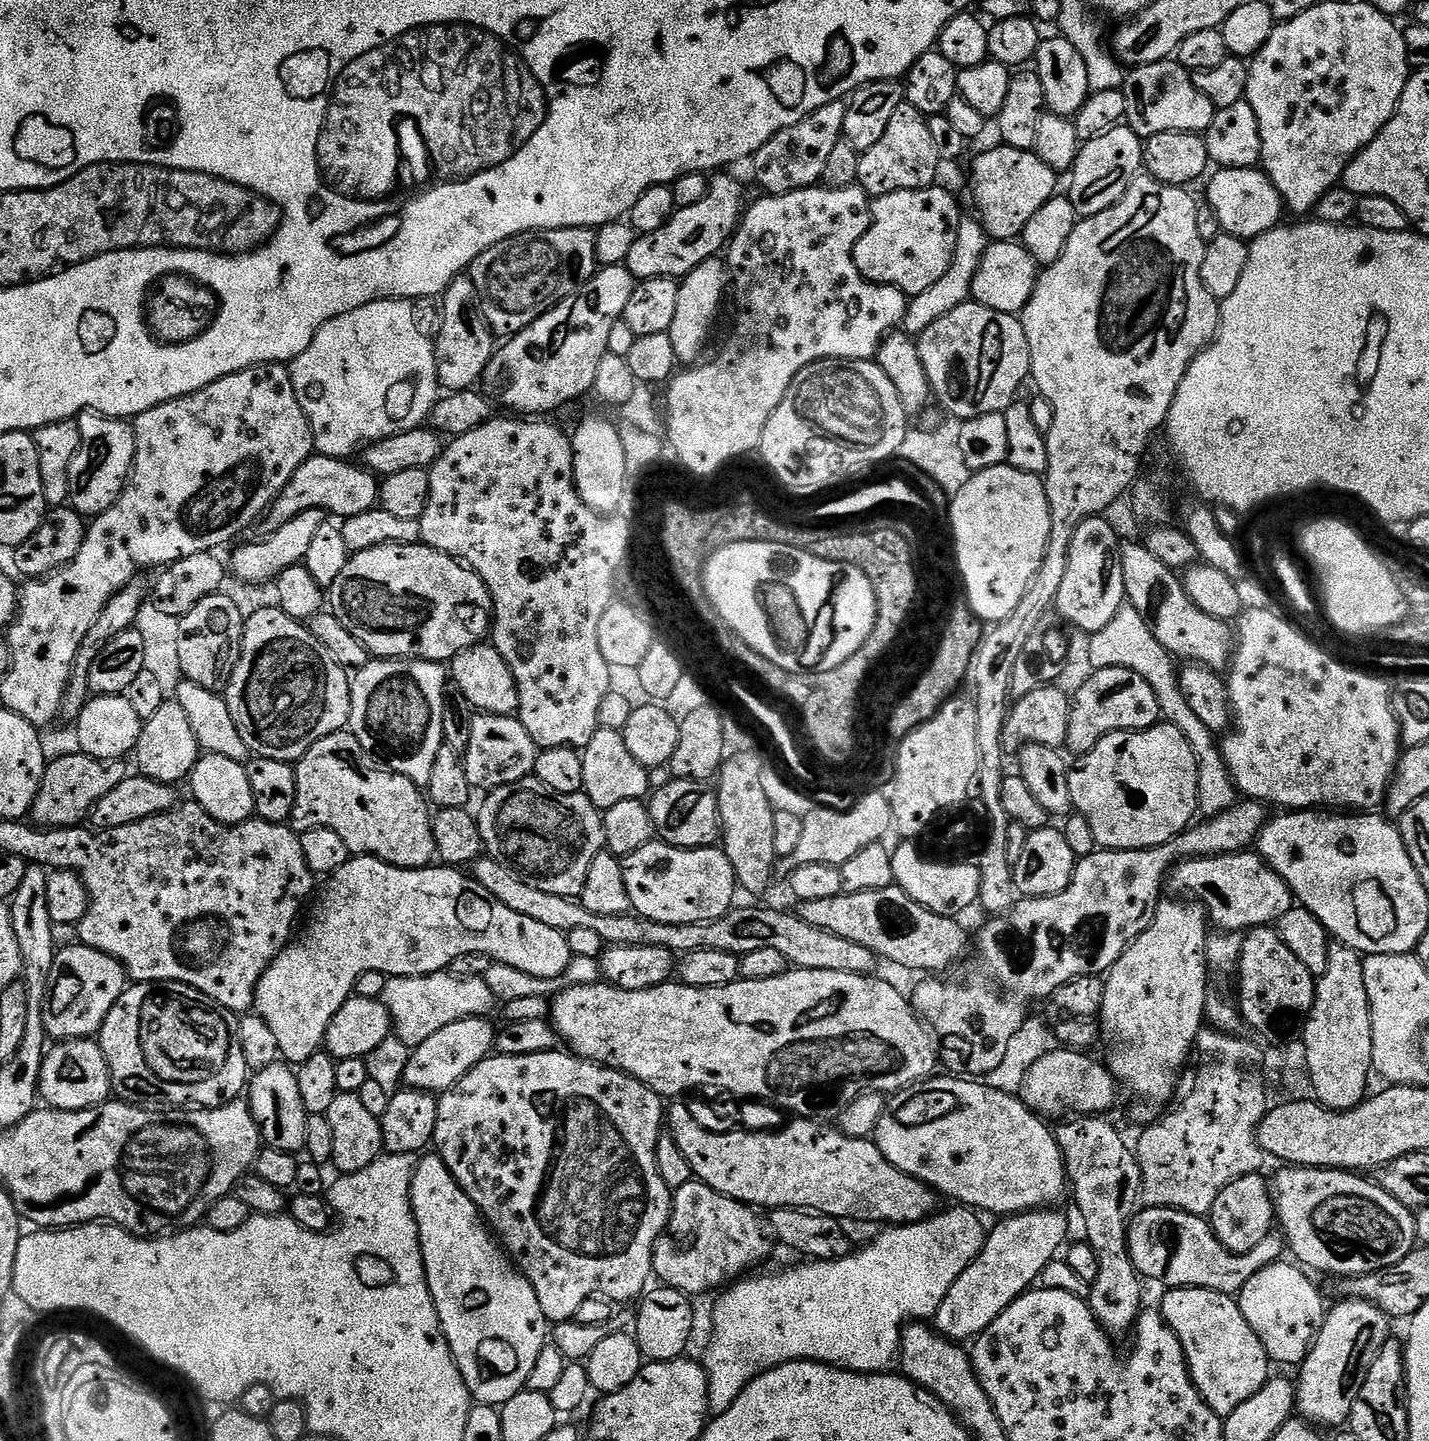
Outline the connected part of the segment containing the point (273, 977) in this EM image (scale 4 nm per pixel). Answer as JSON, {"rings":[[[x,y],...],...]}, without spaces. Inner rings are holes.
{"rings":[[[353,855],[340,869],[332,873],[323,881],[324,889],[315,897],[316,905],[312,908],[312,917],[308,920],[308,925],[304,928],[304,933],[297,935],[295,939],[285,945],[284,949],[272,959],[271,966],[260,975],[260,981],[256,986],[255,1011],[260,1011],[260,1016],[264,1019],[264,1024],[268,1027],[268,1032],[272,1035],[274,1043],[280,1047],[280,1052],[289,1065],[299,1066],[305,1064],[315,1052],[321,1051],[324,1043],[324,1035],[328,1033],[328,1023],[342,1010],[342,1006],[353,995],[356,979],[367,972],[381,972],[389,978],[394,976],[429,976],[435,972],[445,971],[454,958],[465,956],[466,954],[478,954],[485,956],[490,962],[512,966],[514,970],[520,970],[522,974],[530,974],[534,978],[543,980],[559,981],[563,977],[572,961],[572,951],[568,945],[567,935],[554,926],[545,926],[542,922],[537,922],[534,918],[526,918],[526,914],[518,914],[510,910],[510,906],[502,906],[502,902],[492,899],[487,895],[480,884],[471,875],[465,874],[460,868],[449,868],[447,866],[429,866],[427,868],[399,868],[393,864],[382,862],[376,856]]]}

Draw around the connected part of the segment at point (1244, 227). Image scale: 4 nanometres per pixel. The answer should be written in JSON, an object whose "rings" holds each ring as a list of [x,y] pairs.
{"rings":[[[1259,167],[1220,168],[1214,172],[1207,177],[1209,180],[1206,202],[1217,215],[1220,227],[1227,235],[1251,242],[1281,223],[1283,201],[1274,182],[1270,182],[1270,178]]]}

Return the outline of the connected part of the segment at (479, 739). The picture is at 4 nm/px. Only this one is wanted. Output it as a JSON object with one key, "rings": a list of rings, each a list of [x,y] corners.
{"rings":[[[476,714],[469,719],[470,742],[462,753],[469,789],[491,790],[529,779],[536,766],[537,746],[515,715]]]}

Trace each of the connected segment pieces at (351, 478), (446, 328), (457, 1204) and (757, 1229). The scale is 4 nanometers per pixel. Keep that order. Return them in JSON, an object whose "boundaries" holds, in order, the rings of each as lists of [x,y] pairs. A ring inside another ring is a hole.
{"boundaries":[[[[313,454],[308,461],[286,482],[286,486],[278,494],[278,498],[272,503],[266,513],[268,528],[275,529],[290,522],[296,515],[302,514],[311,508],[319,508],[325,514],[347,518],[357,516],[363,512],[370,512],[378,504],[378,480],[366,468],[357,466],[354,468],[347,459],[335,456],[321,456]]],[[[461,274],[452,280],[440,302],[440,329],[434,335],[436,377],[445,393],[467,392],[477,387],[492,357],[494,333],[480,317],[476,291],[467,275]]],[[[424,1154],[416,1161],[410,1186],[412,1217],[420,1235],[420,1250],[424,1259],[424,1273],[434,1306],[438,1310],[440,1328],[448,1339],[452,1359],[476,1404],[503,1406],[514,1394],[525,1391],[530,1370],[538,1354],[542,1354],[550,1321],[538,1306],[534,1286],[513,1265],[502,1251],[493,1233],[486,1227],[479,1210],[470,1198],[456,1185],[450,1170],[435,1154]]],[[[695,1178],[689,1180],[675,1189],[668,1225],[652,1251],[655,1279],[689,1298],[731,1285],[747,1273],[747,1268],[762,1263],[768,1256],[770,1236],[761,1217],[759,1220],[755,1215],[759,1216],[749,1205],[739,1204]]]]}

